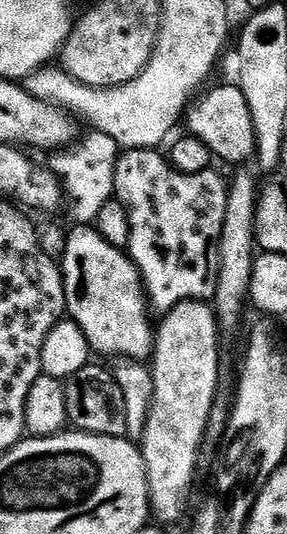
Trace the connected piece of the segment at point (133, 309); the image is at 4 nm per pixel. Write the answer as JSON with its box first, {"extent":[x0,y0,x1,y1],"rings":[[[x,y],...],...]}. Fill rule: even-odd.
{"extent":[61,227,157,362],"rings":[[[72,227],[67,233],[61,271],[67,299],[66,315],[83,331],[91,343],[92,353],[124,356],[122,359],[127,362],[152,359],[157,332],[153,324],[151,328],[152,313],[149,311],[143,277],[124,249],[105,242],[94,227]]]}

